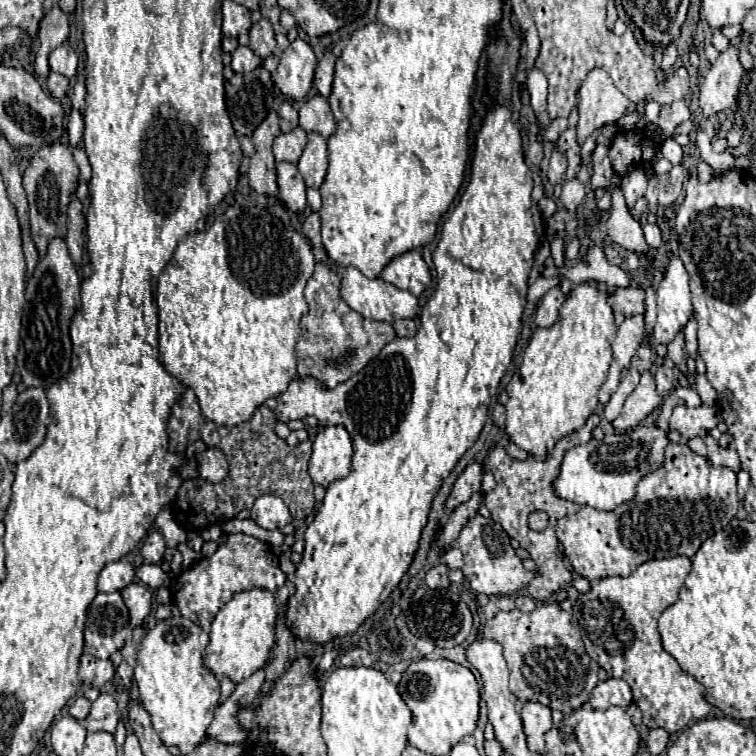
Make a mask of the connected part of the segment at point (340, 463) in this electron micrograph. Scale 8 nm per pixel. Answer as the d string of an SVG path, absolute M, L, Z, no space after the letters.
M329 425L319 429L309 461L309 475L313 483L327 487L335 479L345 477L351 467L351 457L351 437L343 425Z

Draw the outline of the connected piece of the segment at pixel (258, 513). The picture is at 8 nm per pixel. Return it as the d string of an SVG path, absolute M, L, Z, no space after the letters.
M261 495L251 509L251 519L263 529L281 529L293 521L287 505L277 495Z

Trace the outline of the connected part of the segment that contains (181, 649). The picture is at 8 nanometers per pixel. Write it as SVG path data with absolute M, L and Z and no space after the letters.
M169 617L147 631L137 653L133 677L139 685L139 699L149 711L159 739L167 747L179 747L183 755L205 741L207 727L219 705L219 681L203 663L207 643L209 633L199 625L185 617Z

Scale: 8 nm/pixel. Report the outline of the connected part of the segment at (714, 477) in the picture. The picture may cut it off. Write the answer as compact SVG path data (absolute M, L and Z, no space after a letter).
M669 443L665 451L663 467L639 479L635 487L635 499L621 503L619 507L611 511L599 511L599 509L583 505L575 515L567 515L559 519L557 539L567 551L567 557L577 575L589 581L611 577L611 575L627 577L641 563L649 559L665 559L665 557L675 557L675 555L685 555L691 559L705 539L709 539L713 533L729 525L737 509L739 509L739 497L737 497L735 471L731 471L729 467L715 467L707 457L697 455L687 445Z

